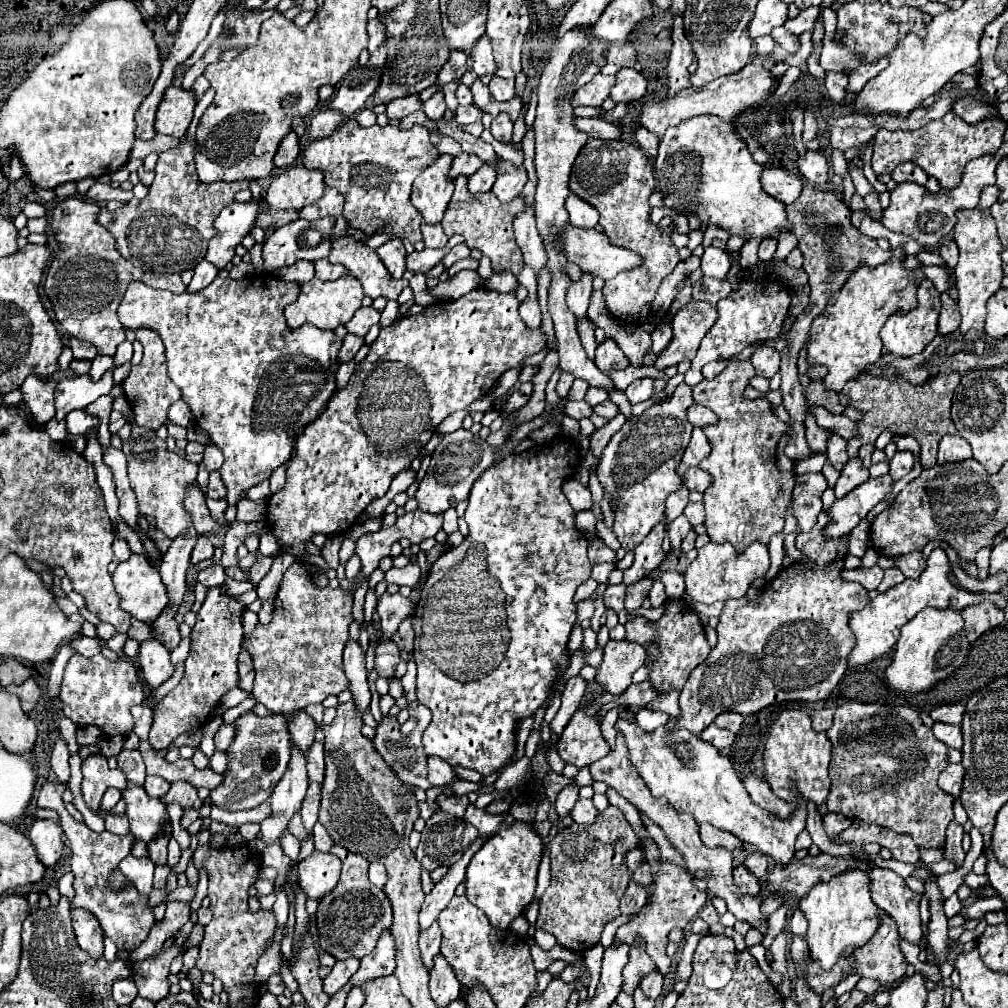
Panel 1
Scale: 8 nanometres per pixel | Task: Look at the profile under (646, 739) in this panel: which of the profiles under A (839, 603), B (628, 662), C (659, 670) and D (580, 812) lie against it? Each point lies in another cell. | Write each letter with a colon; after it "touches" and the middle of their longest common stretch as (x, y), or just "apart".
A: touches (683, 728)
B: apart
C: apart
D: apart

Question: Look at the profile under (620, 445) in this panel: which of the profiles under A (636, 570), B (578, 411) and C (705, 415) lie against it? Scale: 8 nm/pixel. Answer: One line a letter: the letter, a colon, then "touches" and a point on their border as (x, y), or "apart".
A: touches (649, 534)
B: apart
C: touches (687, 417)

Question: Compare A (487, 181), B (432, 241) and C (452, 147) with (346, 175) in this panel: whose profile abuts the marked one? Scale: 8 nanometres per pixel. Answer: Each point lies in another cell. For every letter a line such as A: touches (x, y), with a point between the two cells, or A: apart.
A: apart
B: touches (420, 230)
C: touches (432, 143)

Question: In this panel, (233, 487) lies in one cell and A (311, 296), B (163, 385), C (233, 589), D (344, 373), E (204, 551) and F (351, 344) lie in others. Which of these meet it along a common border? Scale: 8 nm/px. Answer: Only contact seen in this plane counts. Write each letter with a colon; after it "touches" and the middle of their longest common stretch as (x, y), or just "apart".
A: touches (304, 324)
B: touches (164, 357)
C: apart
D: touches (334, 377)
E: apart
F: touches (338, 352)

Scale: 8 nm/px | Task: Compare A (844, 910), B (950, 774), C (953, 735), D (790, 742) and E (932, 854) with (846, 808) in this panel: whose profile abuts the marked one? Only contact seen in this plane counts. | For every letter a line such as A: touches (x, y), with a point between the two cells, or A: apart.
A: apart
B: touches (940, 787)
C: touches (939, 739)
D: touches (828, 766)
E: touches (931, 847)

